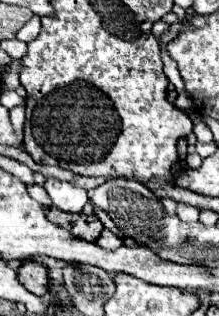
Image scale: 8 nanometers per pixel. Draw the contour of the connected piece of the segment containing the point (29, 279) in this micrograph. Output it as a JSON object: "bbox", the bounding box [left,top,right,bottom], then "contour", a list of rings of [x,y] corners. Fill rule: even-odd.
{"bbox":[17,262,51,296],"contour":[[[23,262],[17,270],[17,278],[29,292],[33,292],[37,296],[45,296],[51,290],[49,270],[47,270],[47,266],[43,266],[39,262]]]}

